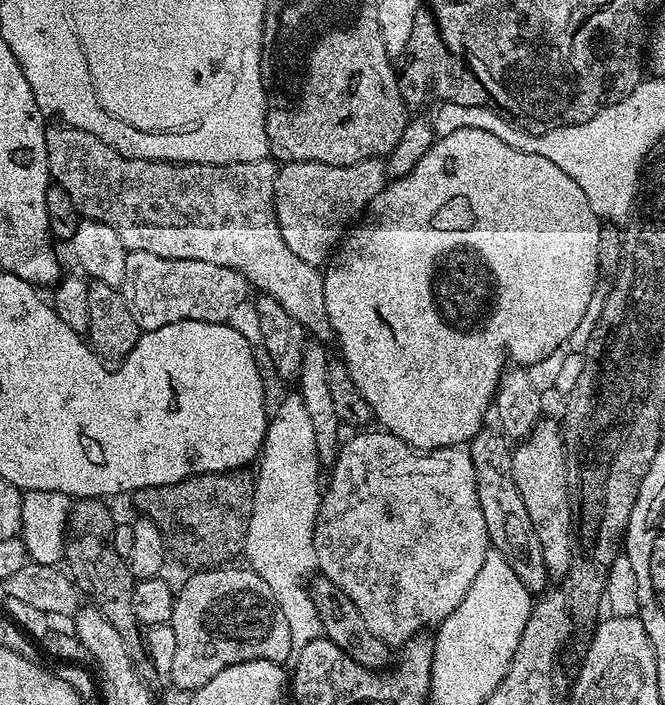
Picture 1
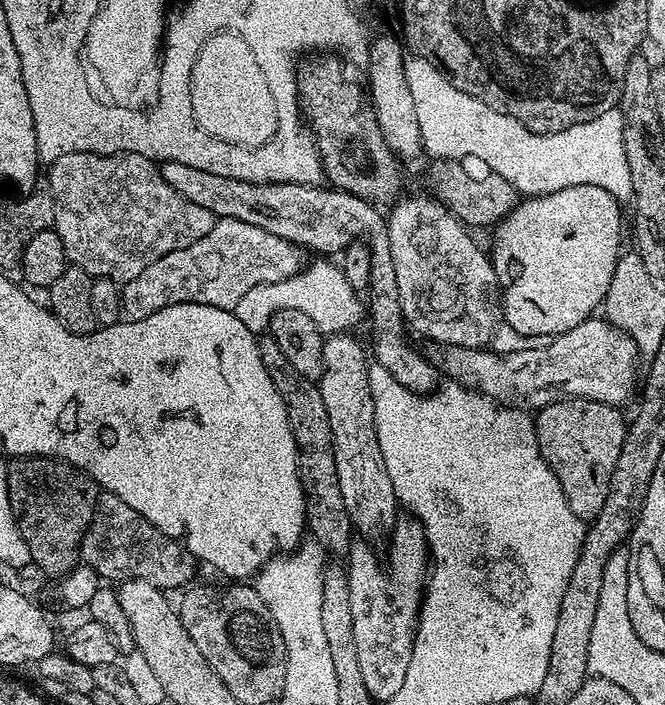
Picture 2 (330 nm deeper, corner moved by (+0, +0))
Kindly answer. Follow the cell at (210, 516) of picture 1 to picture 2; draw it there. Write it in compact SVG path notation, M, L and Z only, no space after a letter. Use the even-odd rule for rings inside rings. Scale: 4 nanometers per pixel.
M104 492L96 501L90 526L84 531L80 543L80 558L83 563L91 566L97 577L105 576L108 579L105 581L108 582L131 578L150 582L150 586L155 588L183 589L195 581L192 579L196 576L198 561L189 549L187 552L180 544L183 543L179 539L162 534L162 530L158 530L149 520L142 518L138 510L126 506L122 498Z

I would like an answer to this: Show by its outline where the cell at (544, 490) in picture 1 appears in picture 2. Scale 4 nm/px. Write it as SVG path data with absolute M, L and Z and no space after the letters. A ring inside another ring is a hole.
M559 400L535 413L540 456L554 470L566 503L579 520L591 522L606 502L610 474L622 450L626 416L619 407L593 400Z

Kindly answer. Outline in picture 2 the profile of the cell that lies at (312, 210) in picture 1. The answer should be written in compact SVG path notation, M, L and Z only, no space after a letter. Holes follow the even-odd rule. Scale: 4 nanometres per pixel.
M217 219L215 226L206 234L206 238L198 238L198 242L190 242L182 250L174 250L174 254L166 254L166 258L158 258L154 266L146 266L138 278L123 285L120 294L120 306L125 320L141 320L150 318L159 308L171 304L205 304L219 308L235 309L237 302L246 294L246 290L254 290L259 284L273 284L283 280L291 280L294 274L305 267L305 253L299 244L291 244L288 240L278 238L278 234L270 234L270 230L262 230L262 226L250 226L250 222Z

